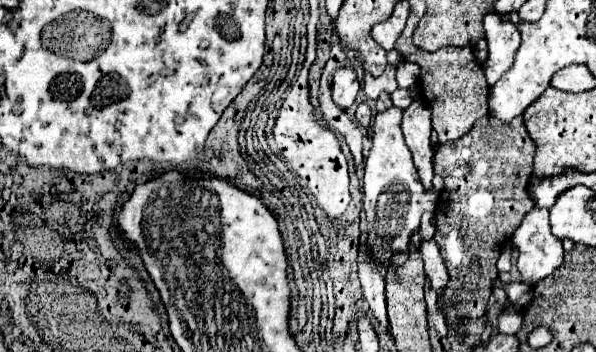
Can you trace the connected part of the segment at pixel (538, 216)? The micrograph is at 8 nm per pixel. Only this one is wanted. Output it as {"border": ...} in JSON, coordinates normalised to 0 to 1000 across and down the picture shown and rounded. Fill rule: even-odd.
{"border":[[[894,588],[878,616],[874,639],[864,651],[857,685],[871,707],[867,764],[871,764],[874,787],[878,787],[878,804],[884,804],[884,810],[898,810],[901,798],[911,798],[918,781],[924,781],[945,747],[941,679],[928,673],[924,645],[921,645],[921,594],[901,594],[901,588]]]}

